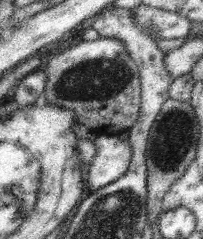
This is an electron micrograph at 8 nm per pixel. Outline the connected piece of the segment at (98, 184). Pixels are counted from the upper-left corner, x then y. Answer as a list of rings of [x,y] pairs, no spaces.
[[[98,135],[93,144],[95,154],[86,172],[87,192],[94,192],[122,176],[131,158],[128,141],[120,140],[116,135]]]

